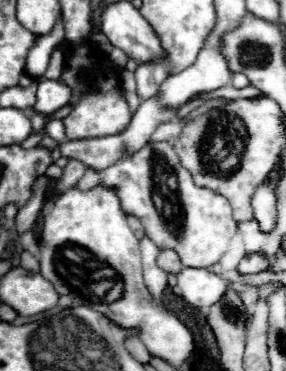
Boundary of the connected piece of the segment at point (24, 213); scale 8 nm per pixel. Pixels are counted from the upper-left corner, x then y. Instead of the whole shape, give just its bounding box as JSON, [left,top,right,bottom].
[16,178,48,236]

